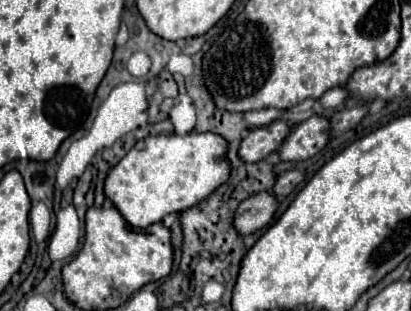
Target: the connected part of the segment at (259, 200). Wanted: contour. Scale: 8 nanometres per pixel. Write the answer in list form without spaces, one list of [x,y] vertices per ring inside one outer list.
[[[259,192],[241,202],[235,214],[235,226],[241,234],[251,234],[255,230],[261,230],[273,220],[277,208],[279,200],[273,192]]]

